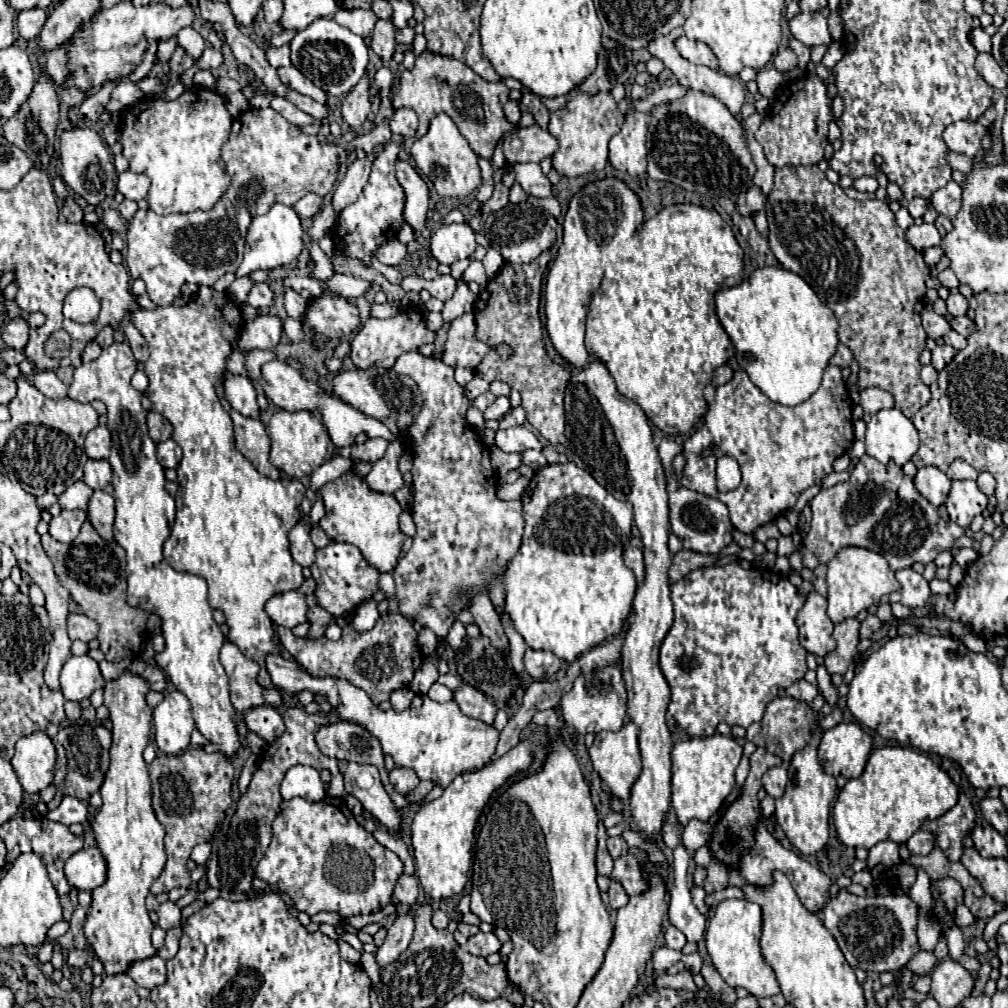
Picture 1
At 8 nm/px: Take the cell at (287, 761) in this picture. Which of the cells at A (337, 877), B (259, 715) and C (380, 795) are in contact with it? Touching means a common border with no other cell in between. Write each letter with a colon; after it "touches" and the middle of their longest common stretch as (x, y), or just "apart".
A: touches (271, 838)
B: touches (284, 728)
C: touches (339, 768)

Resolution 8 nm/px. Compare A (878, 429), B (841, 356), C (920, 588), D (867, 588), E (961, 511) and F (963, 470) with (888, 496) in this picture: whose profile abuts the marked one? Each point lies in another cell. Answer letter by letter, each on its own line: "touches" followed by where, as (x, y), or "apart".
A: touches (882, 461)
B: apart
C: touches (903, 568)
D: touches (865, 549)
E: touches (955, 522)
F: apart

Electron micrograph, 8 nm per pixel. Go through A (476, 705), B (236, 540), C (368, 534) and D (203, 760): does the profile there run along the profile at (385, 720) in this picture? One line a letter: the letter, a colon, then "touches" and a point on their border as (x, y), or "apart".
A: touches (470, 715)
B: touches (267, 668)
C: apart
D: apart

